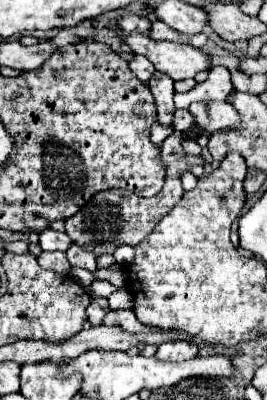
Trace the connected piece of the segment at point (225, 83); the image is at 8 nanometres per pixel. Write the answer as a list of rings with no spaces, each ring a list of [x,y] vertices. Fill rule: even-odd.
[[[217,66],[209,70],[209,78],[201,84],[197,84],[189,92],[175,92],[175,106],[177,108],[189,108],[195,100],[227,100],[233,92],[231,72],[225,66]]]

